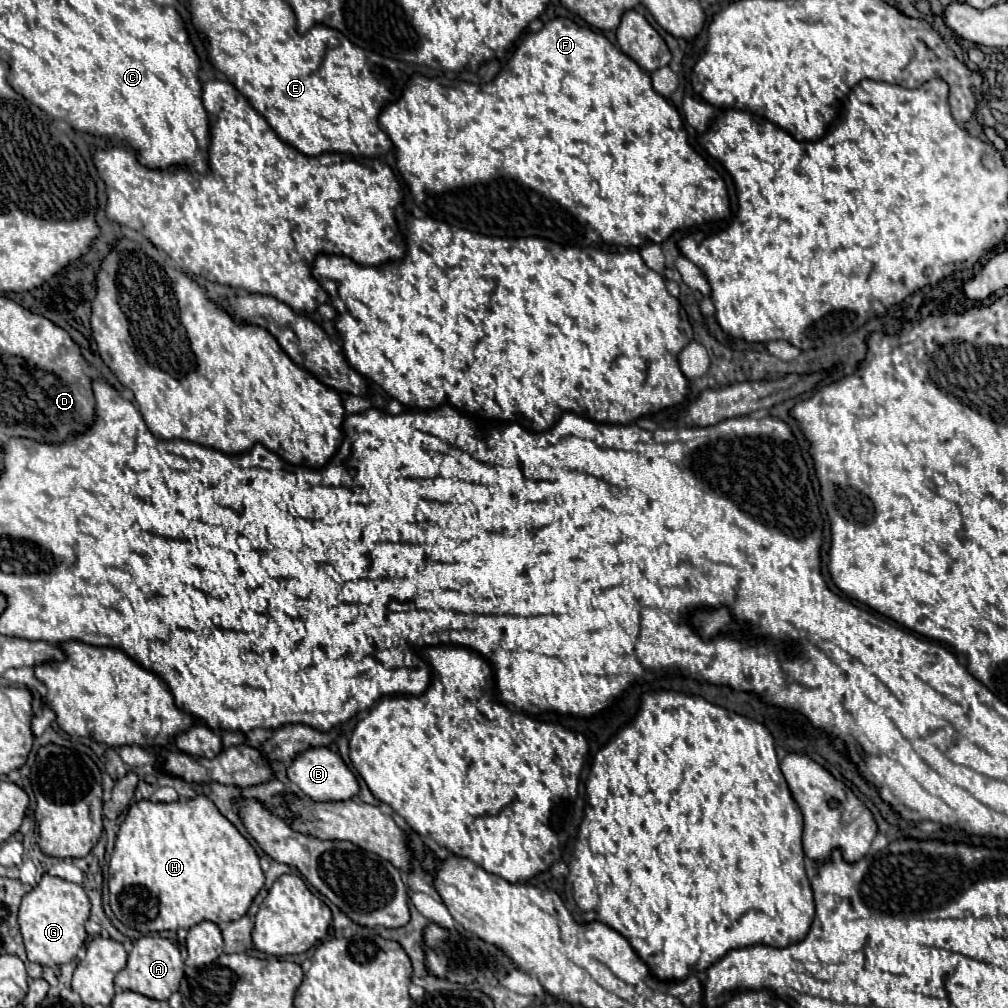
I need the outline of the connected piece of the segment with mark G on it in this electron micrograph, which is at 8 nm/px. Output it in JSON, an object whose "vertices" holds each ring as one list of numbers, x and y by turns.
{"vertices":[[44,874,42,880,22,898,18,924,28,952,28,960,42,966,62,966,76,958,76,952,86,940,84,924,90,916,90,900,82,886]]}

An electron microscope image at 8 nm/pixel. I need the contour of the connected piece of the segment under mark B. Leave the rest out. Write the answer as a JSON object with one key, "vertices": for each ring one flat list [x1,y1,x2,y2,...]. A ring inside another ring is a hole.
{"vertices":[[310,748,298,754,288,768,288,778,314,802,344,802,346,798,354,798,360,792,356,776,344,764,340,754,332,752,330,748]]}

